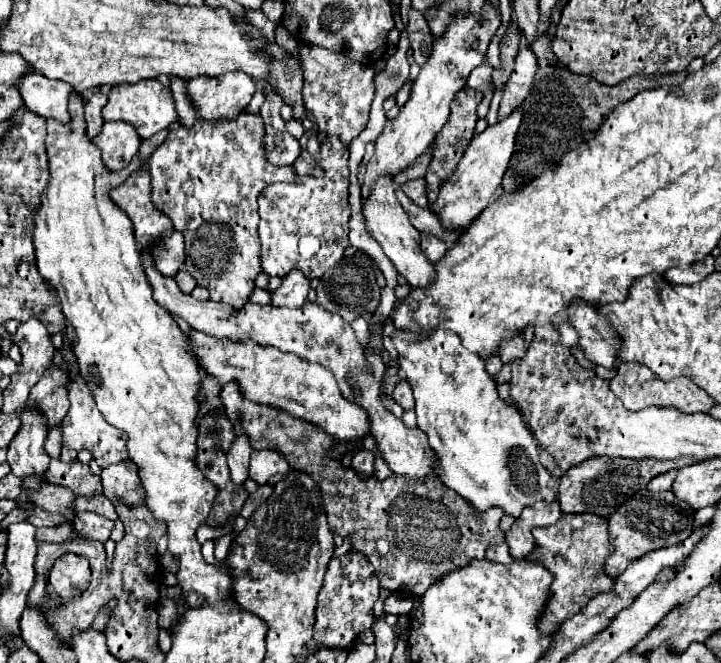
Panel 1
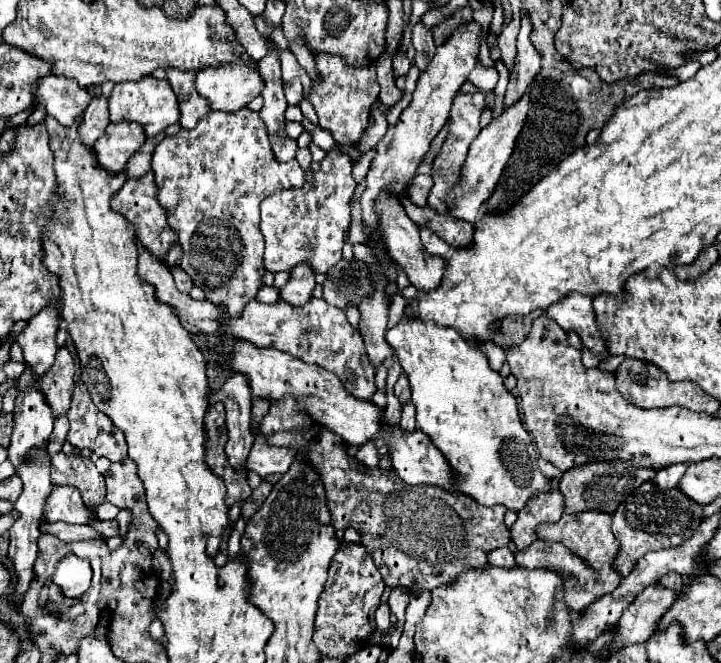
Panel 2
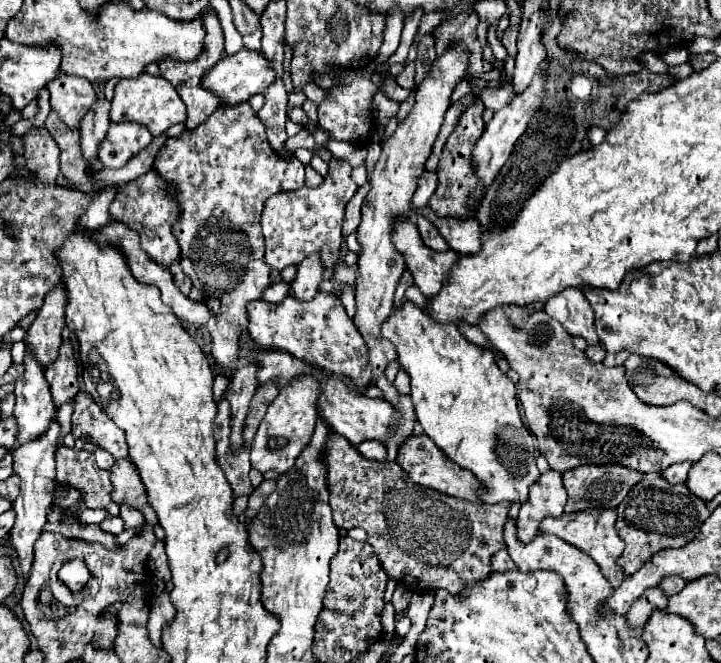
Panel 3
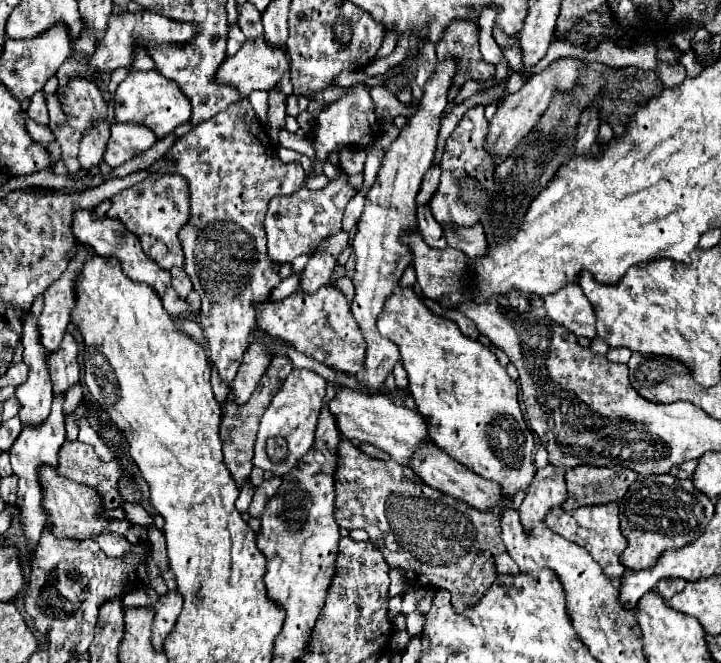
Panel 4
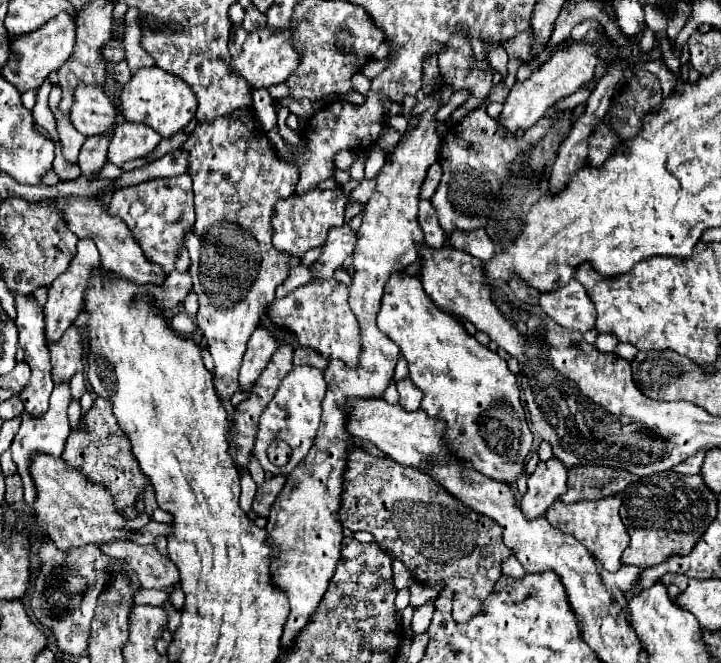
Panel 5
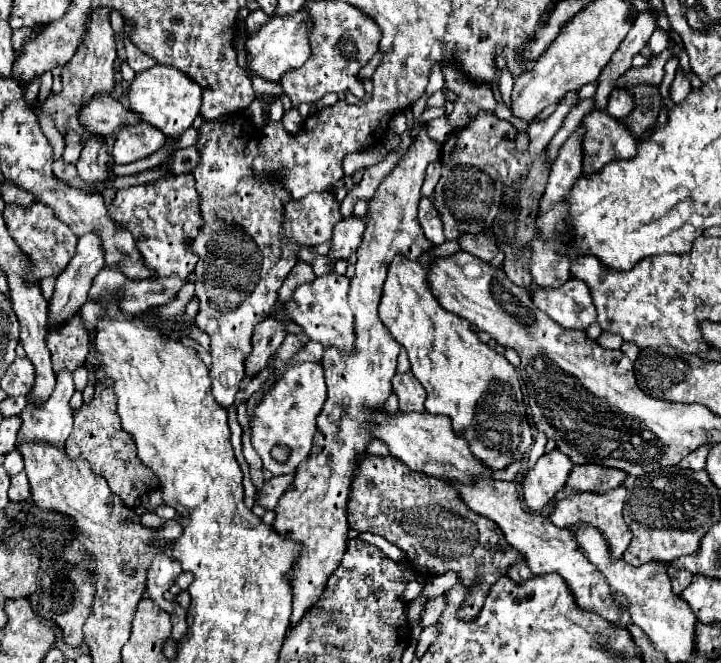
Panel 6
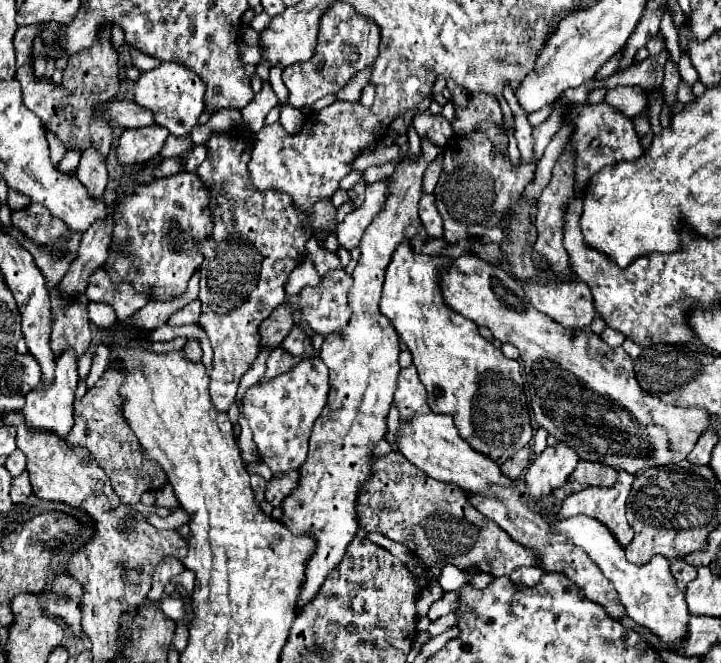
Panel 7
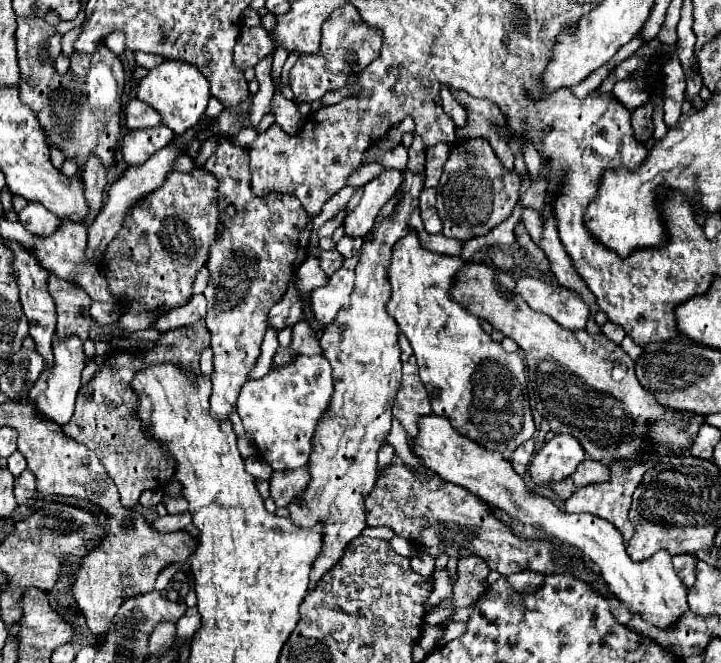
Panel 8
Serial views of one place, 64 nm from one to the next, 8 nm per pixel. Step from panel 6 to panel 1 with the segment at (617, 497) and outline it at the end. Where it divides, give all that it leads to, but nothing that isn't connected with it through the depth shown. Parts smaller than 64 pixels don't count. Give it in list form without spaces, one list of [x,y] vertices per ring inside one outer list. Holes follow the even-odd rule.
[[[562,514],[556,524],[534,528],[532,534],[542,548],[540,562],[554,574],[548,608],[540,622],[540,630],[548,634],[554,632],[558,624],[580,612],[588,600],[614,588],[614,578],[604,572],[604,560],[612,554],[612,544],[608,536],[608,520],[596,514]]]

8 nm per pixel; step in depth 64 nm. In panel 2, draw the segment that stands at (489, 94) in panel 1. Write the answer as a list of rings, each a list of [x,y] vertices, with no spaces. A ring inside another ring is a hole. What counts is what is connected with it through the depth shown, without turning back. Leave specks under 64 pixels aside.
[[[479,66],[470,72],[467,79],[481,90],[492,91],[498,82],[499,74],[495,67]]]

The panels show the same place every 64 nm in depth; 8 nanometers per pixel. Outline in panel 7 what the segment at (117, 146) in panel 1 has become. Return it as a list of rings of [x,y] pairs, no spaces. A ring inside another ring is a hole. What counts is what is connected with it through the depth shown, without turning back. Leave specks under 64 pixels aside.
[[[146,126],[146,128],[134,128],[124,130],[118,142],[118,160],[122,164],[142,164],[148,160],[148,156],[156,156],[156,152],[162,150],[168,130],[162,126]]]

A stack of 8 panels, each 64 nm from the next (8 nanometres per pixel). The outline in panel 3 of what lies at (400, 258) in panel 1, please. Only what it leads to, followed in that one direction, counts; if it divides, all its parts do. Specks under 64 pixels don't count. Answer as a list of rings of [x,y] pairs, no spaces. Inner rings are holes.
[[[398,220],[392,242],[396,244],[398,252],[404,254],[406,266],[414,276],[414,284],[422,290],[424,296],[432,298],[440,292],[446,274],[454,268],[460,258],[460,252],[446,250],[446,252],[432,252],[422,240],[416,224],[412,220]]]

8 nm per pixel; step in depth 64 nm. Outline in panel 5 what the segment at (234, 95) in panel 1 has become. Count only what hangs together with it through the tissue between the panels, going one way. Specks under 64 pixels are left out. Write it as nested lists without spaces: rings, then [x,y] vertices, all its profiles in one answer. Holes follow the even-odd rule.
[[[264,26],[264,28],[258,28],[256,32],[248,34],[242,54],[232,60],[232,70],[236,70],[240,76],[244,76],[252,88],[268,88],[272,84],[286,82],[286,78],[292,72],[296,72],[300,62],[302,62],[300,52],[296,52],[294,40],[292,40],[292,26],[286,26],[286,28]]]

